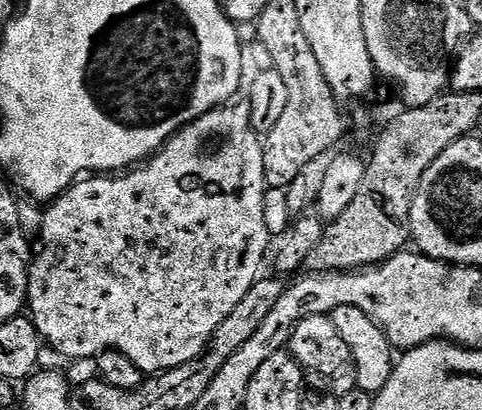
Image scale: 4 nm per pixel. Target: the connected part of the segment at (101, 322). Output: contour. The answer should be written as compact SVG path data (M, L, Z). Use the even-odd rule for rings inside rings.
M235 102L230 106L215 108L212 112L206 112L205 115L200 116L199 119L194 120L192 124L188 124L187 127L182 129L178 134L172 136L171 139L146 162L124 171L122 174L95 174L90 178L76 179L75 183L72 184L63 195L50 201L49 207L44 211L43 227L41 229L43 249L41 249L40 252L38 249L38 251L34 253L31 262L31 277L29 278L29 286L27 287L27 304L29 305L29 318L35 323L35 328L38 330L40 337L42 337L46 343L48 340L48 342L52 344L49 344L50 347L54 349L60 357L68 356L71 360L87 360L90 356L92 359L98 357L101 352L109 352L112 350L120 352L121 354L125 354L125 358L129 358L129 362L136 364L144 374L158 374L168 371L171 368L179 367L183 363L193 362L194 359L199 358L206 352L214 332L225 321L225 318L236 309L237 304L241 302L245 294L254 286L256 280L260 279L261 272L259 272L259 267L263 264L263 255L265 255L265 257L268 255L269 245L272 243L271 232L265 226L265 198L267 197L267 189L265 162L263 161L263 140L261 139L260 133L253 130L253 126L251 125L251 112L247 108L246 103L243 102Z

